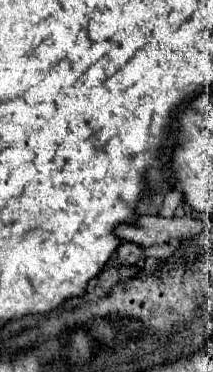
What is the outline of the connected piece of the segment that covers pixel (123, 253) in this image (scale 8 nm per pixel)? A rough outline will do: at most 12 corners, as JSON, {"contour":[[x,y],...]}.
{"contour":[[121,243],[119,265],[135,265],[145,259],[143,247]]}

